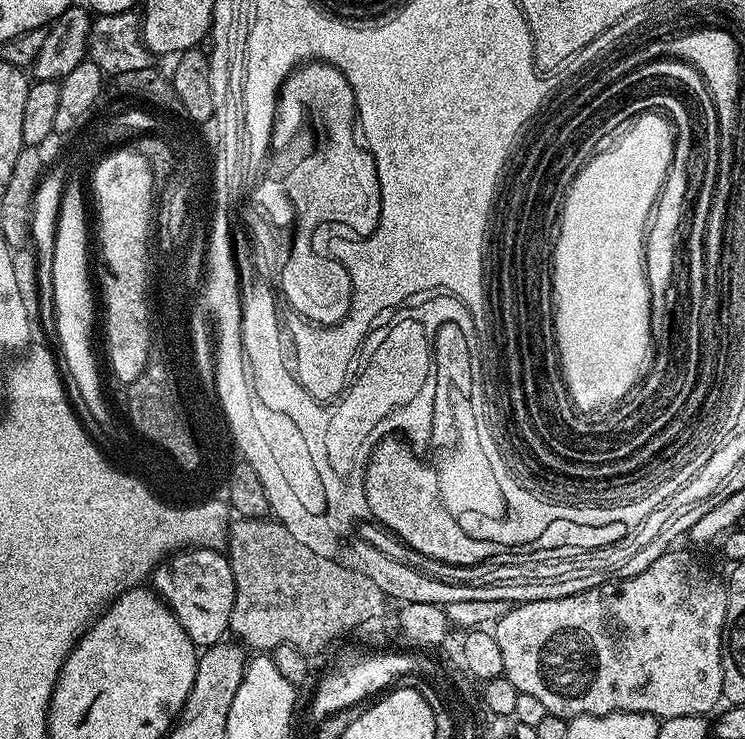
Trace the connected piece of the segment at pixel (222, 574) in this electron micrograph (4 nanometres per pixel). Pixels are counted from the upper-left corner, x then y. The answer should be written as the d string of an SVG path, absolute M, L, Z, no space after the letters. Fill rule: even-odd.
M185 548L183 552L173 552L156 565L150 584L156 595L176 615L182 630L186 630L197 649L210 648L229 635L228 623L234 610L234 574L223 551Z

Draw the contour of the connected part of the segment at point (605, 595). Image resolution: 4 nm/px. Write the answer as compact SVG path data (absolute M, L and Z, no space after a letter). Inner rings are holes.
M669 550L669 551L666 551L666 552L664 552L664 553L663 553L663 554L662 554L662 558L658 558L658 562L654 562L654 563L653 563L653 564L651 564L651 565L650 565L650 566L646 566L646 570L642 570L642 574L634 574L634 575L633 575L633 576L631 576L631 577L630 577L630 578L626 578L626 579L625 579L625 580L614 580L614 579L611 579L611 578L609 578L609 580L608 580L608 581L606 581L606 582L605 582L605 583L604 583L604 584L599 584L599 585L598 585L598 586L594 586L594 587L593 587L593 588L591 588L591 589L590 589L590 590L586 590L586 591L585 591L585 592L579 592L579 593L578 593L578 594L570 594L570 595L569 595L569 596L567 596L567 597L566 597L566 598L554 598L554 599L553 599L553 600L526 600L526 601L523 601L523 602L520 602L520 603L517 603L517 604L516 604L516 605L515 605L515 606L512 606L512 607L509 607L509 609L508 609L508 613L506 613L506 614L505 614L505 615L504 615L504 616L503 616L503 617L502 617L502 619L500 619L500 620L499 620L499 622L498 622L498 623L497 623L497 624L495 624L495 626L494 626L494 631L495 631L495 634L496 634L496 641L497 641L497 642L498 642L498 647L499 647L499 648L501 648L501 649L502 649L502 666L503 666L503 667L504 667L504 675L503 675L503 676L505 676L505 678L506 678L506 679L508 679L508 680L509 680L509 682L511 682L511 684L513 684L513 686L514 686L514 687L516 687L516 688L517 688L517 689L518 689L518 690L519 690L519 691L520 691L520 692L521 692L521 693L522 693L522 694L530 694L530 695L531 695L531 696L533 696L533 697L534 697L534 698L539 698L539 700L540 700L540 701L541 701L541 702L542 702L542 706L546 706L546 710L547 710L547 711L548 711L548 715L549 715L549 716L561 716L561 718L563 718L563 719L564 719L564 720L567 720L567 721L569 721L569 720L573 720L573 719L574 719L574 718L575 718L575 716L605 716L605 715L606 715L606 714L614 714L614 713L615 713L615 712L641 712L641 713L642 713L642 714L650 714L650 715L651 715L651 716L655 716L655 717L656 717L656 719L657 719L657 720L659 720L659 721L662 721L662 720L669 720L669 719L670 719L670 718L682 718L682 717L683 717L683 716L702 716L702 717L707 717L707 716L708 716L708 715L709 715L709 713L708 713L708 711L710 711L710 710L711 710L711 708L712 708L712 707L714 707L714 706L715 706L715 704L716 704L716 703L718 703L718 702L719 702L719 703L721 703L721 700L722 700L722 697L723 697L723 694L724 694L724 675L723 675L723 674L722 674L722 658L723 658L723 657L724 657L724 623L725 623L725 622L726 622L726 602L727 602L727 601L728 601L728 590L727 590L727 587L726 587L726 584L725 584L725 581L724 581L724 580L723 580L723 579L721 579L721 577L720 577L720 580L719 580L719 578L718 578L718 577L716 577L716 576L715 576L715 574L714 574L714 573L712 573L712 572L711 572L711 570L710 570L710 569L708 569L708 568L707 568L707 566L706 566L706 565L704 565L704 564L699 564L699 562L698 562L698 561L696 561L696 560L695 560L695 558L694 558L694 557L692 557L692 556L691 556L691 554L690 554L690 553L688 553L688 552L676 552L676 551L677 551L677 550Z

